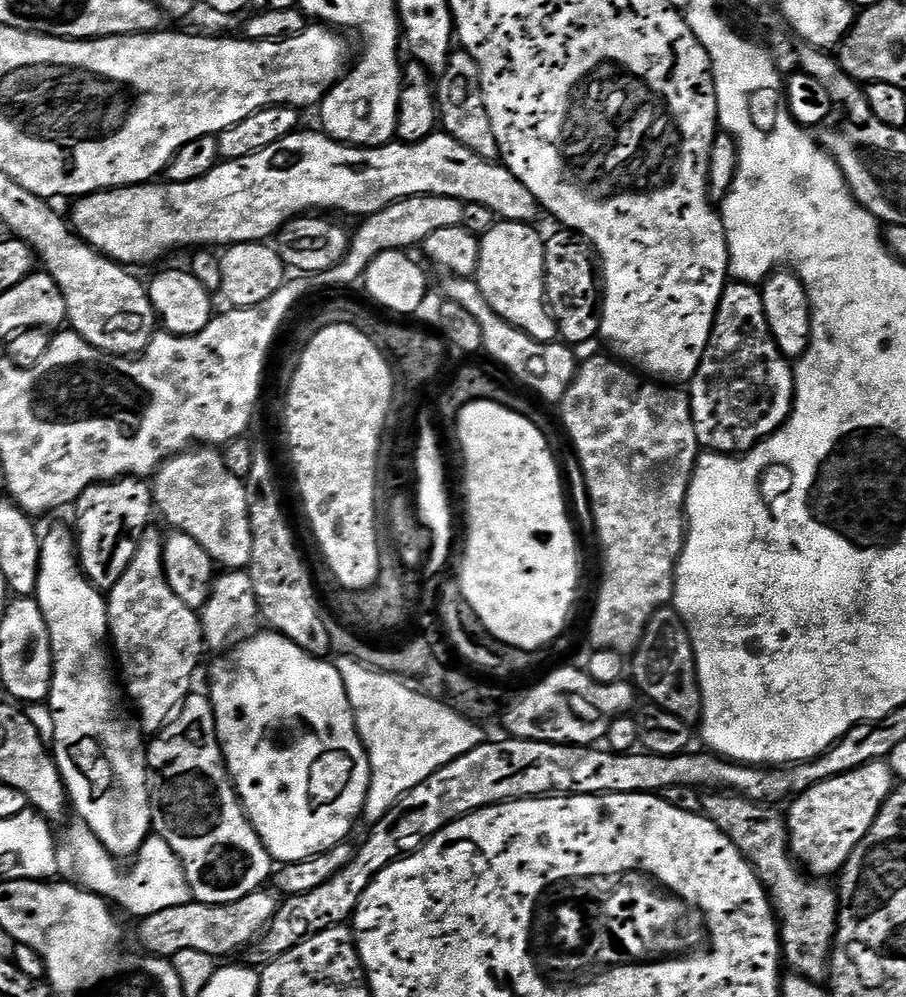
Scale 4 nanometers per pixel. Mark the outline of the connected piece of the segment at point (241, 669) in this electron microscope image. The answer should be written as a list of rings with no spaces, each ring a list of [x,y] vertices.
[[[257,631],[255,634],[233,643],[231,647],[217,655],[220,657],[212,664],[210,699],[216,719],[216,733],[220,739],[220,749],[224,752],[224,763],[228,765],[228,774],[232,778],[236,795],[240,797],[240,802],[244,805],[244,812],[254,826],[258,838],[264,843],[264,849],[271,854],[273,861],[285,865],[302,862],[306,858],[314,858],[349,839],[348,835],[351,834],[356,819],[359,821],[364,811],[364,803],[368,797],[368,787],[372,775],[368,765],[368,755],[356,729],[350,698],[346,694],[342,674],[338,674],[335,663],[328,658],[312,656],[306,650],[294,646],[294,642],[290,642],[278,632],[263,631]]]

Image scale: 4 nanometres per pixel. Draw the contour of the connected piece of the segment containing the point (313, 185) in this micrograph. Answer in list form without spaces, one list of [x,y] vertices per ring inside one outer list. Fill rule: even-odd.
[[[297,130],[292,132],[286,138],[274,142],[254,154],[246,154],[246,158],[221,159],[209,172],[202,174],[202,178],[194,178],[194,182],[131,184],[125,188],[107,188],[104,192],[95,192],[89,196],[79,197],[73,203],[76,205],[72,208],[72,216],[70,215],[71,227],[84,243],[90,245],[100,255],[108,257],[109,260],[116,261],[117,264],[133,266],[132,264],[148,264],[151,260],[156,260],[159,256],[166,255],[167,252],[172,251],[174,248],[188,248],[191,244],[198,244],[196,246],[214,246],[212,244],[227,246],[230,244],[245,244],[246,242],[268,242],[275,237],[276,233],[288,221],[294,220],[298,216],[315,213],[317,210],[324,210],[320,208],[333,208],[336,212],[345,212],[348,216],[363,218],[378,214],[382,210],[386,210],[386,206],[411,196],[449,196],[464,204],[490,206],[490,210],[494,210],[494,214],[501,221],[513,220],[519,224],[535,221],[536,212],[538,213],[538,205],[534,194],[530,194],[530,190],[526,190],[526,186],[522,186],[522,182],[518,182],[518,178],[514,178],[514,174],[510,174],[510,170],[505,168],[503,163],[487,160],[486,158],[478,158],[478,154],[474,154],[474,150],[466,150],[466,146],[462,146],[462,142],[450,138],[448,133],[443,130],[433,132],[432,135],[426,137],[425,140],[418,141],[417,144],[393,142],[391,144],[383,144],[377,148],[357,148],[355,144],[341,144],[340,141],[333,140],[331,136],[320,130],[317,130],[317,132],[304,131]]]

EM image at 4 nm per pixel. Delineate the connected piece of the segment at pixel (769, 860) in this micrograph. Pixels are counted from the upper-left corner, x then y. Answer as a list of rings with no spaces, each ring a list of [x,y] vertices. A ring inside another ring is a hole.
[[[708,790],[703,793],[704,815],[713,820],[738,846],[750,862],[756,876],[764,883],[776,922],[780,925],[782,956],[793,973],[808,980],[823,981],[830,972],[832,943],[836,941],[836,923],[840,913],[840,897],[831,883],[810,878],[798,866],[788,843],[788,821],[779,807],[759,804],[737,792]],[[780,811],[780,812],[779,812]]]

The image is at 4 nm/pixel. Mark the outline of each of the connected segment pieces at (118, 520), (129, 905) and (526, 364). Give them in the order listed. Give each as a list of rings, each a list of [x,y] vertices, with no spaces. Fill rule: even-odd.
[[[140,478],[109,480],[85,490],[77,498],[74,511],[74,535],[80,569],[96,588],[112,588],[114,582],[126,574],[126,566],[130,566],[130,558],[134,558],[134,550],[138,550],[142,534],[150,526],[151,520],[148,519],[152,512],[154,516],[152,489]]]
[[[80,820],[72,823],[61,837],[59,835],[56,857],[59,873],[63,877],[70,878],[74,874],[77,883],[87,891],[111,903],[116,902],[140,920],[172,906],[189,904],[192,900],[189,880],[185,876],[179,856],[174,854],[173,848],[164,839],[155,834],[149,835],[141,846],[131,861],[132,866],[121,872],[119,861],[105,850],[98,837],[90,830],[87,821]]]
[[[445,275],[443,279],[443,299],[458,302],[458,306],[463,306],[469,314],[474,314],[474,318],[478,318],[478,326],[482,326],[483,351],[489,352],[510,375],[517,376],[530,391],[537,392],[542,399],[553,402],[563,400],[566,390],[576,376],[578,361],[575,351],[563,342],[540,344],[534,338],[530,338],[530,334],[506,322],[497,314],[494,306],[486,302],[486,294],[482,294],[480,283],[475,278]]]

